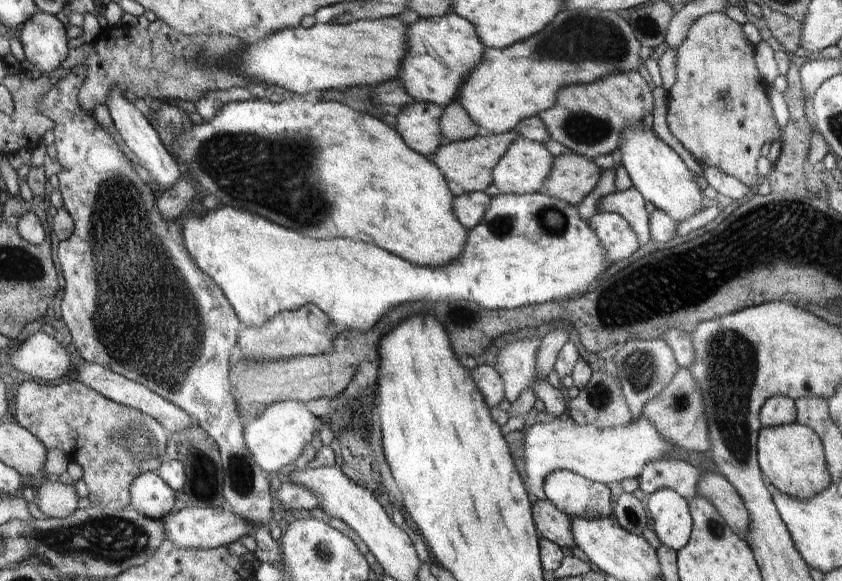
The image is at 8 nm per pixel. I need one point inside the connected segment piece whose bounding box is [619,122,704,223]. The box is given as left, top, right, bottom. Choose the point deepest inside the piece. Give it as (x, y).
(657, 171)

